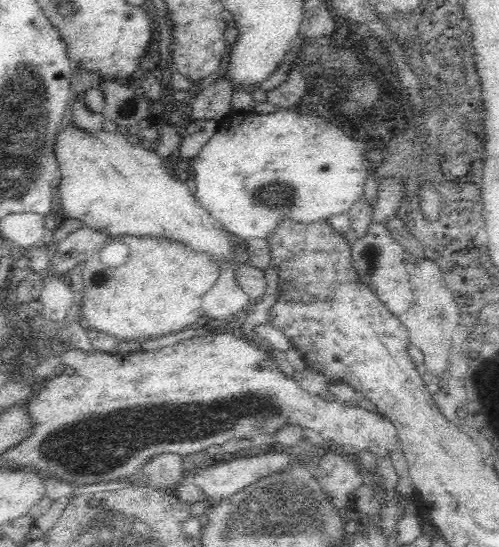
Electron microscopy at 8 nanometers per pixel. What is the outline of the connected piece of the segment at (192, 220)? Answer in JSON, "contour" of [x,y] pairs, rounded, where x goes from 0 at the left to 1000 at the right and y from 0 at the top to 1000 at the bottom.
{"contour":[[[144,229],[136,230],[136,234],[124,234],[120,245],[116,245],[116,252],[112,252],[110,267],[110,280],[120,314],[118,320],[122,320],[120,338],[116,342],[116,358],[120,360],[120,377],[124,378],[122,388],[134,399],[152,399],[152,402],[160,402],[172,415],[208,426],[218,435],[248,430],[263,433],[293,431],[313,437],[357,439],[357,442],[369,442],[369,446],[377,446],[377,450],[393,459],[393,463],[413,461],[413,466],[425,468],[425,475],[429,475],[429,481],[433,483],[457,479],[461,484],[469,484],[471,497],[471,490],[477,483],[471,468],[471,453],[465,450],[465,442],[461,442],[461,431],[453,428],[451,420],[445,420],[445,413],[433,413],[433,406],[421,399],[421,391],[393,369],[393,364],[385,358],[385,353],[381,353],[381,344],[373,340],[369,331],[347,325],[345,320],[337,316],[329,307],[331,294],[313,276],[299,276],[285,267],[267,265],[257,260],[255,252],[257,249],[244,243],[222,245],[220,241],[210,241],[210,238],[204,238],[200,245],[170,245],[170,241],[154,238]]]}

